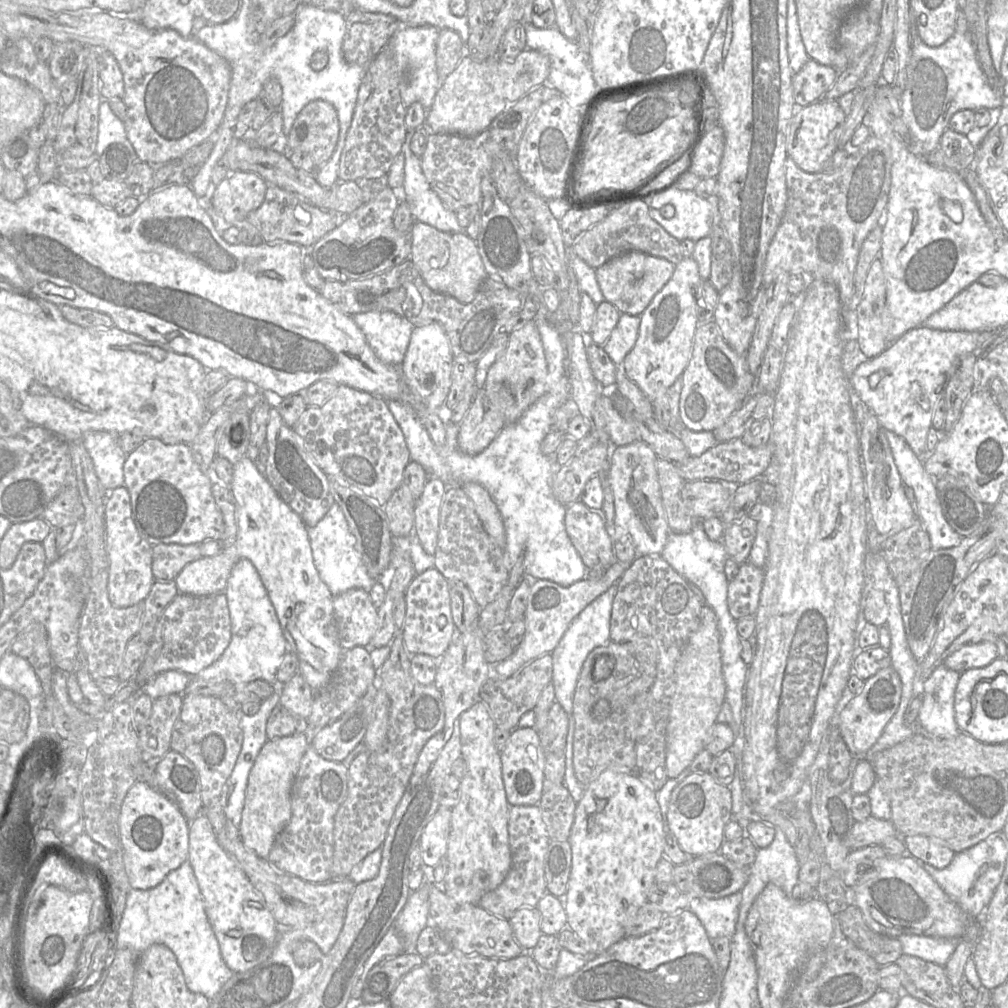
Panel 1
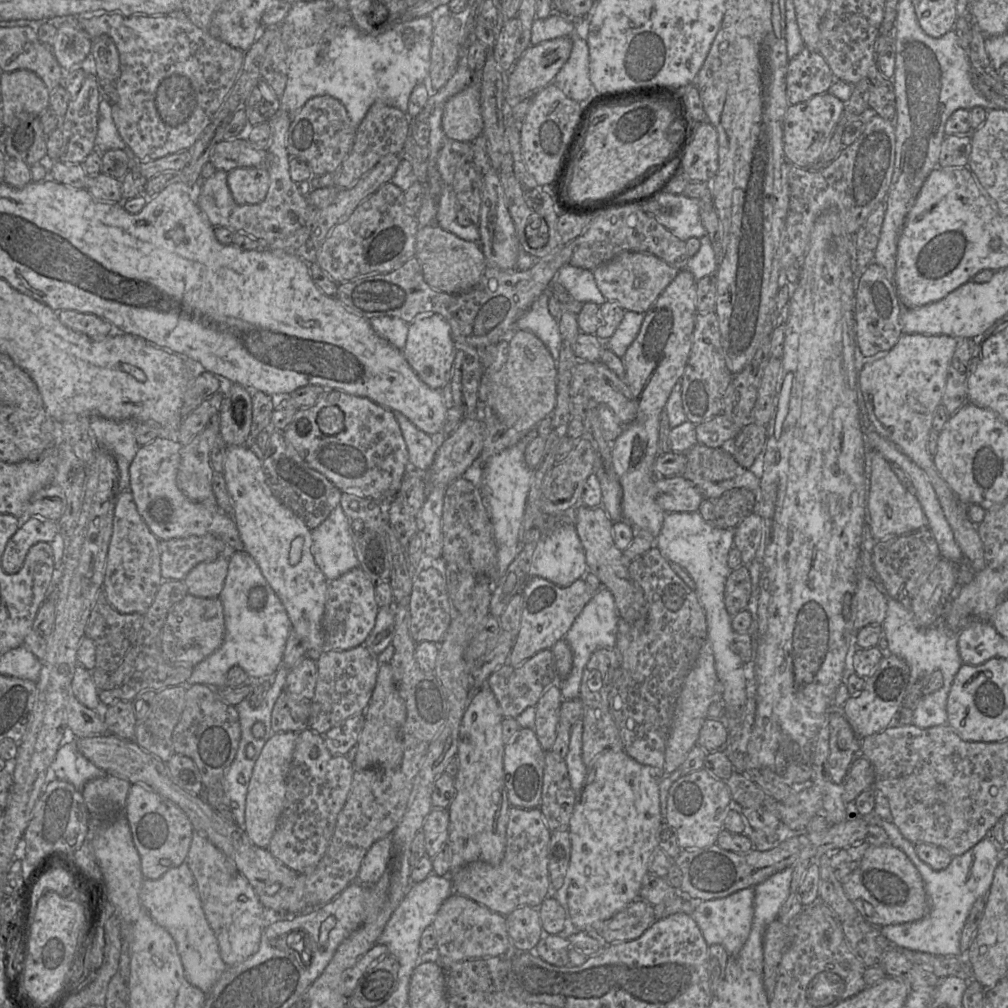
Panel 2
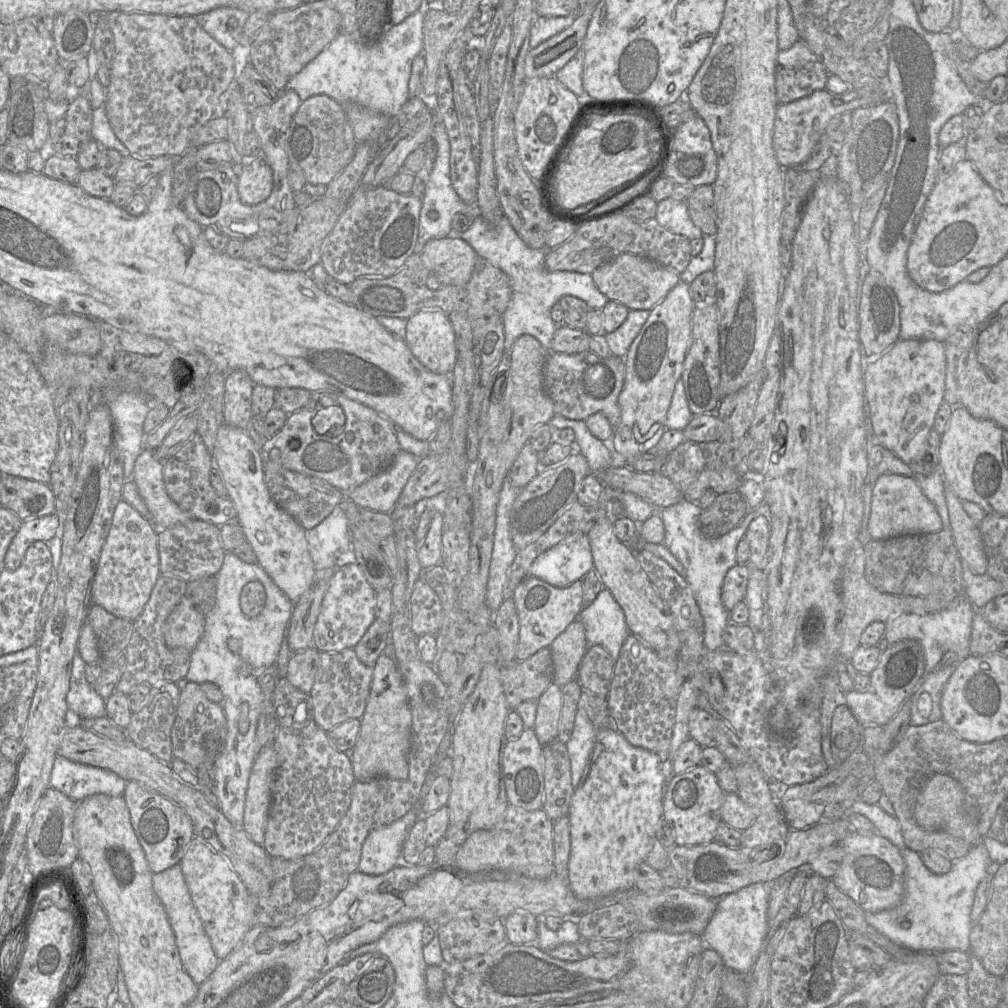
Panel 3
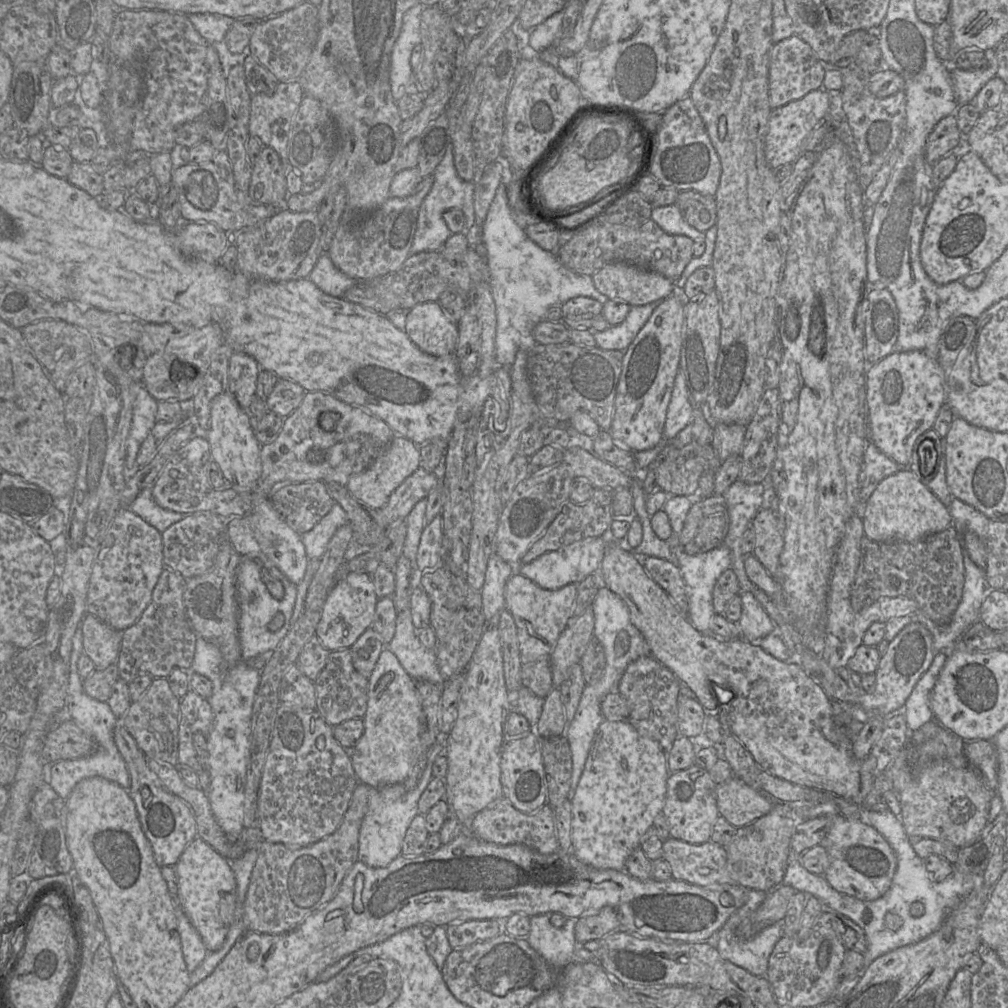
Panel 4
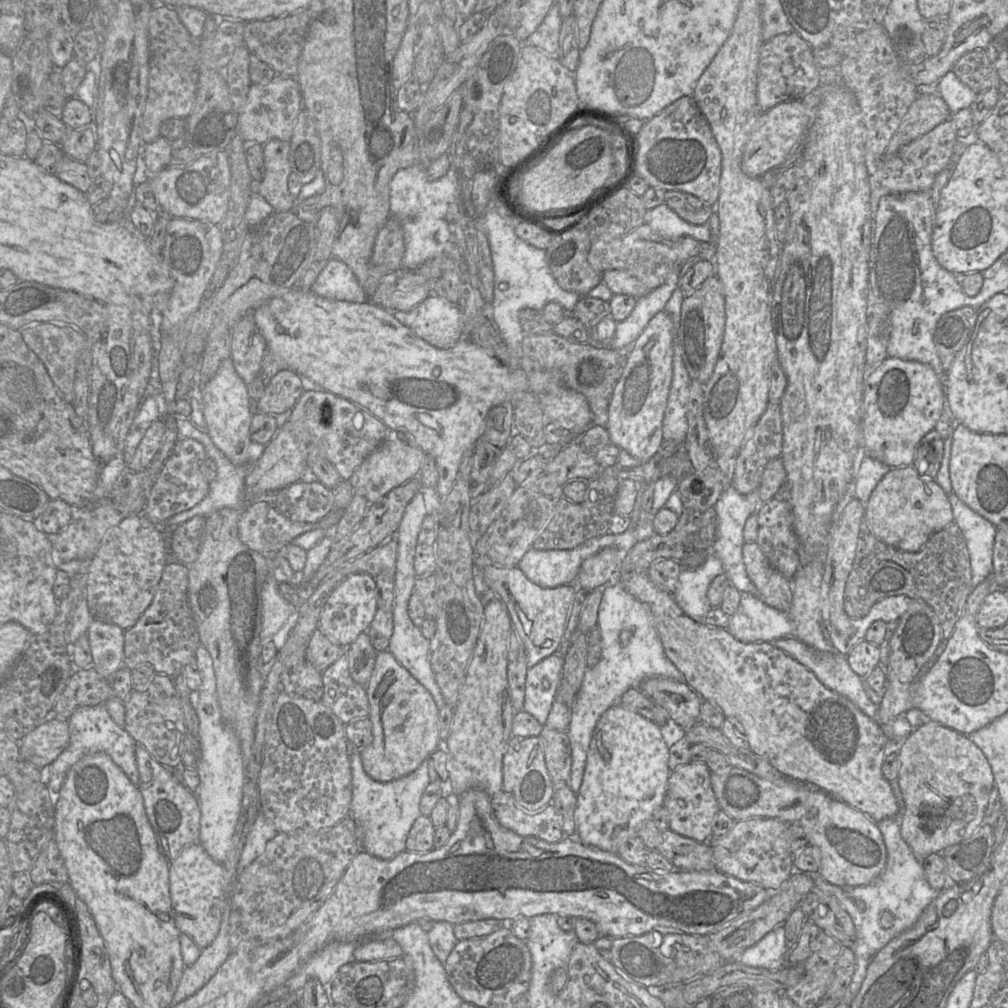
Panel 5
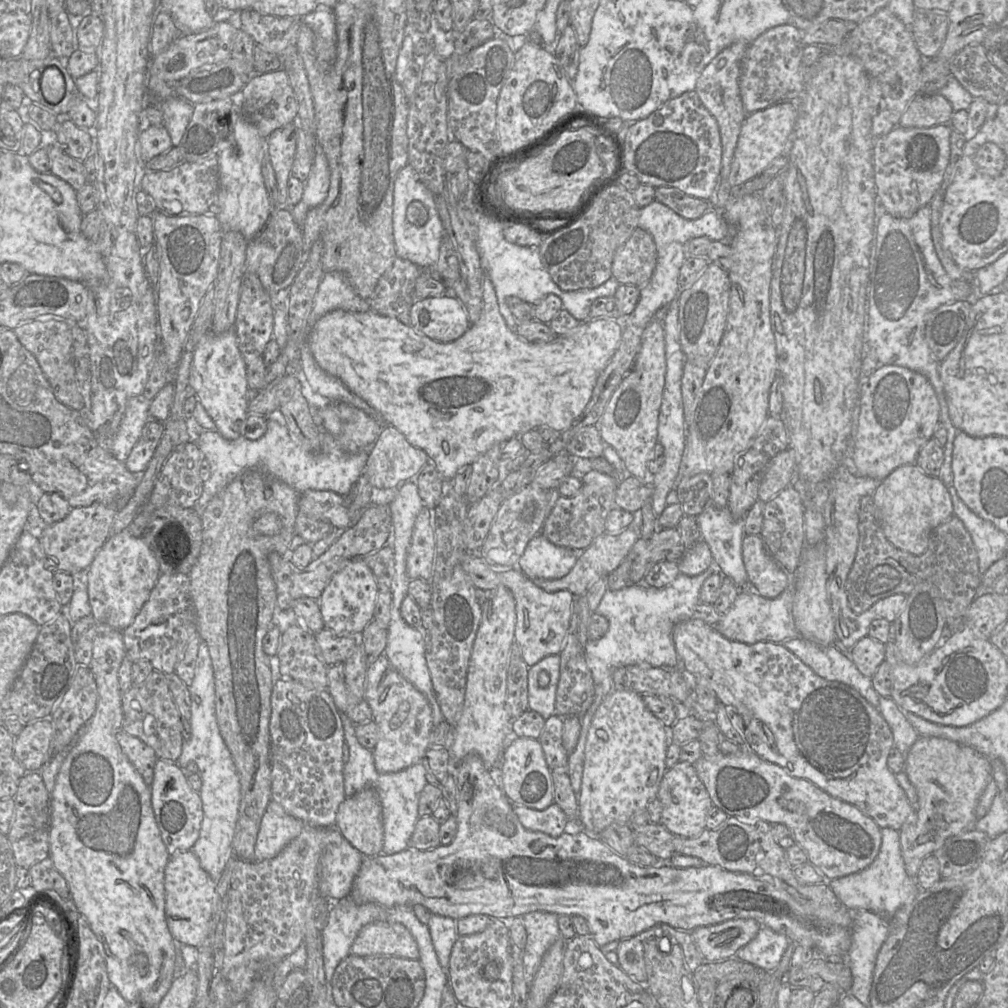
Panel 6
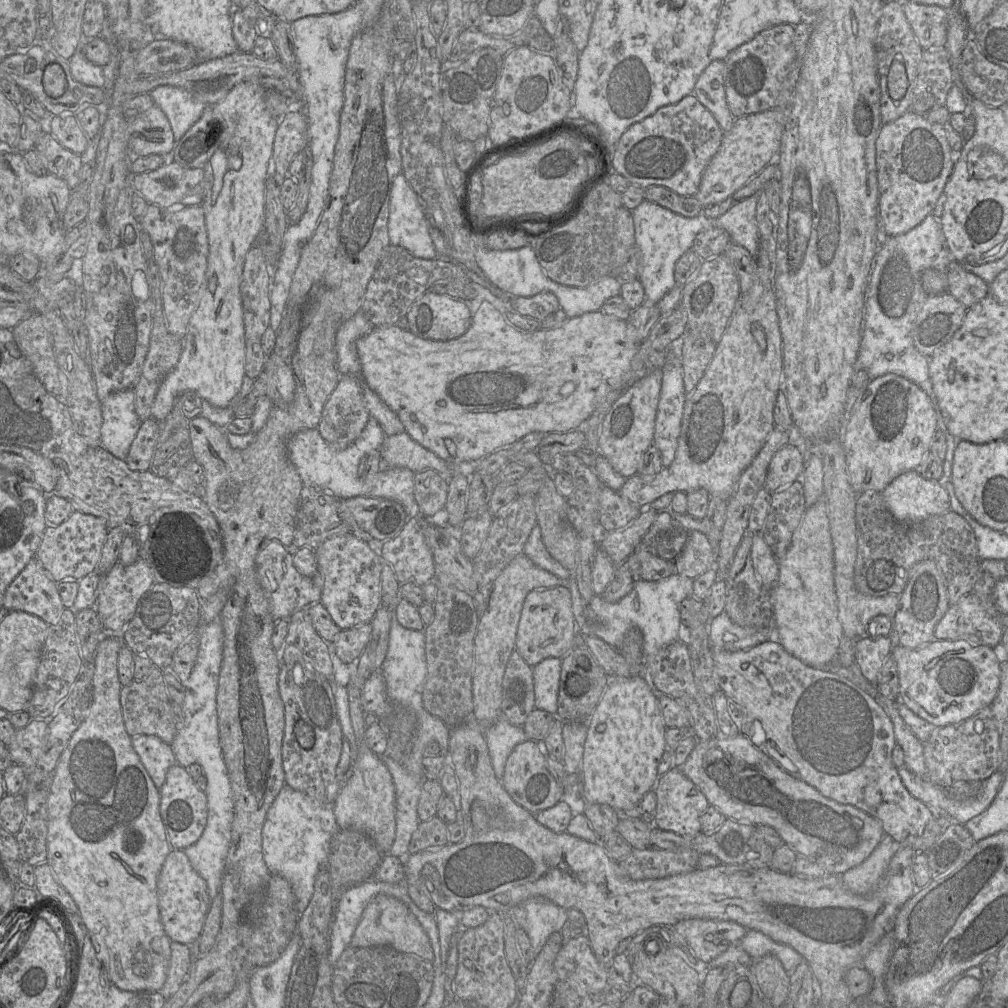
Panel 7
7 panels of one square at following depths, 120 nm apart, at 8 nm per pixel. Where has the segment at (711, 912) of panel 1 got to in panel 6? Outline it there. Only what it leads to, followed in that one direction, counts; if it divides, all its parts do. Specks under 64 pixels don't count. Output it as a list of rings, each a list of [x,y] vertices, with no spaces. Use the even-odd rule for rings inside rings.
[[[761,927],[748,944],[737,950],[735,957],[761,969],[774,970],[779,966],[789,943],[784,934]]]

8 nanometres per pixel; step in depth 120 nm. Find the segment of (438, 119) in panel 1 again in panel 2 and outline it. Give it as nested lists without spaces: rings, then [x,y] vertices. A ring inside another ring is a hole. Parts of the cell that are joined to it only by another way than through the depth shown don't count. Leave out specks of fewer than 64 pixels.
[[[560,37],[529,46],[517,59],[513,68],[506,73],[506,104],[512,107],[525,98],[533,97],[539,90],[551,84],[556,74],[568,60],[572,45],[569,38]],[[472,82],[445,102],[442,128],[449,139],[465,142],[472,142],[483,133],[478,82]]]

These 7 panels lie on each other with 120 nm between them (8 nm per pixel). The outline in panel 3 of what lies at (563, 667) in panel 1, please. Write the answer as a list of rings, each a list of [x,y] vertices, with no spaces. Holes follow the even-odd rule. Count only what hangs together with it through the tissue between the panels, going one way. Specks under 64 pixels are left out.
[[[604,588],[593,603],[584,606],[578,620],[584,625],[588,646],[604,647],[616,662],[631,633],[624,611],[610,591]]]

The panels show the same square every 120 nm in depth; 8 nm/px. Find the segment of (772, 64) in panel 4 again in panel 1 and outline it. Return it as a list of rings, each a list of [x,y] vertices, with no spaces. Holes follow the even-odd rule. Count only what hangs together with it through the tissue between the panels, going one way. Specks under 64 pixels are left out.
[[[809,59],[797,73],[793,73],[793,98],[797,107],[820,100],[834,84],[838,70]]]

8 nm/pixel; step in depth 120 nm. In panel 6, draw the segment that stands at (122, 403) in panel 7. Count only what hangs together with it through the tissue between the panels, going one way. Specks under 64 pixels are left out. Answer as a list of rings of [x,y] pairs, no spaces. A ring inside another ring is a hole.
[[[143,395],[128,400],[119,429],[113,438],[110,452],[120,462],[125,462],[139,440],[145,424],[151,419],[151,400]]]

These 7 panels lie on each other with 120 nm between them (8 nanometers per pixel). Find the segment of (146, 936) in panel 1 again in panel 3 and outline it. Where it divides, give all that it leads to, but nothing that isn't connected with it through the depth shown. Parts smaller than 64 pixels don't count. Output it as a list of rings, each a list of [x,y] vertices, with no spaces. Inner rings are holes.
[[[176,864],[162,872],[154,873],[152,884],[153,890],[163,905],[174,932],[182,965],[187,974],[199,985],[211,975],[220,960],[212,949],[210,939],[192,901],[181,865]]]

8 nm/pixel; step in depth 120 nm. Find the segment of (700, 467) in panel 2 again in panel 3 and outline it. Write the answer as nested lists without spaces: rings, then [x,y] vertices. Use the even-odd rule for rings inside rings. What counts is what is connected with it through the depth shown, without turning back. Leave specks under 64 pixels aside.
[[[684,441],[668,454],[662,474],[667,476],[682,493],[685,499],[698,502],[707,490],[713,490],[717,495],[737,491],[742,484],[743,477],[736,471],[733,462],[733,452],[720,441],[693,442]],[[690,447],[698,447],[704,458],[702,469],[693,470],[691,458],[685,456]]]

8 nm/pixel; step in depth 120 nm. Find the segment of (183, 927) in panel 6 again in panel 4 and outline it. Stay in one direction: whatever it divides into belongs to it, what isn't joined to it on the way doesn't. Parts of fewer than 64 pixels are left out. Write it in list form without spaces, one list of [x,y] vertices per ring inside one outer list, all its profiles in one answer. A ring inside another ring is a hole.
[[[197,837],[184,849],[175,865],[175,871],[178,897],[185,914],[199,933],[206,949],[219,949],[229,931],[236,907],[237,884],[230,861]]]

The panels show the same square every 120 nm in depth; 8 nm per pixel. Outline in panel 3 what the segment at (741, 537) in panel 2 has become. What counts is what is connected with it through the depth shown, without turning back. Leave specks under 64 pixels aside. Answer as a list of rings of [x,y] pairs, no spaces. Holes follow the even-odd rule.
[[[758,516],[748,526],[744,538],[749,543],[749,564],[752,568],[763,571],[767,564],[770,526],[768,519]]]

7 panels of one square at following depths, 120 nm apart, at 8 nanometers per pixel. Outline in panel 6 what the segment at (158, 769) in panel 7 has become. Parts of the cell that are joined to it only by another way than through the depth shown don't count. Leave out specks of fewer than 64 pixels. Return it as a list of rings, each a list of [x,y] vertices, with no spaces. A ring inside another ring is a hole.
[[[123,730],[117,733],[117,741],[123,753],[150,787],[153,782],[155,763],[158,760],[154,750],[139,738],[130,736]]]

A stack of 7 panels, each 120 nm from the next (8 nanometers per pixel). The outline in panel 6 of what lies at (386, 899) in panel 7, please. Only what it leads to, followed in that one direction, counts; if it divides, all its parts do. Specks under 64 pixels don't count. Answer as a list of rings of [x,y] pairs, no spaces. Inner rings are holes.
[[[372,922],[364,926],[351,946],[357,956],[392,955],[419,960],[419,949],[409,930],[401,923]]]

